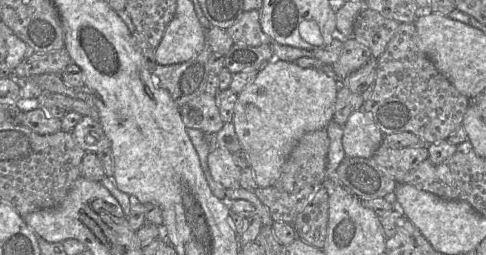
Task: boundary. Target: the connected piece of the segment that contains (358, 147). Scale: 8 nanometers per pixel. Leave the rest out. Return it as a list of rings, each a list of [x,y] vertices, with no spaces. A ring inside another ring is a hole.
[[[363,109],[354,111],[343,126],[342,145],[347,157],[372,158],[384,134]]]

